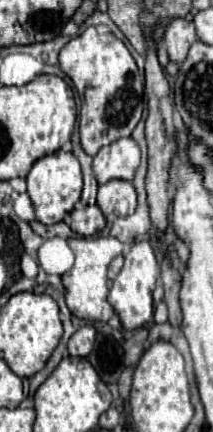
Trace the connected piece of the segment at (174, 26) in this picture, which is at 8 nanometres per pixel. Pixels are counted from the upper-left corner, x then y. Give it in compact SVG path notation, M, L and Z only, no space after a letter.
M173 18L165 28L165 44L169 52L169 62L181 64L183 58L187 58L187 50L193 42L197 42L195 26L193 22L187 22L183 18Z

